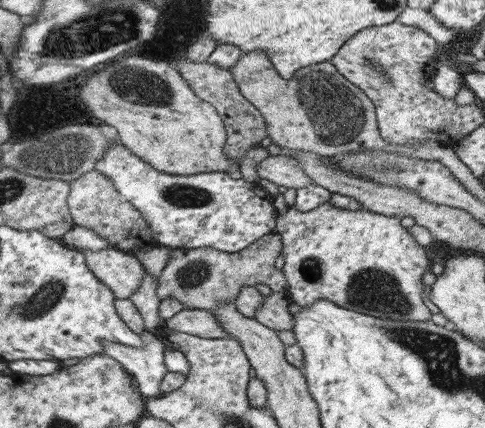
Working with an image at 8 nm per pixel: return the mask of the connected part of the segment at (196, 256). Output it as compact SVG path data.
M268 233L235 253L215 251L215 248L171 249L165 268L158 276L156 295L174 298L183 304L185 309L203 309L211 311L220 302L231 302L237 298L240 288L265 284L272 292L285 291L287 281L281 269L275 269L275 259L282 251L280 236Z

